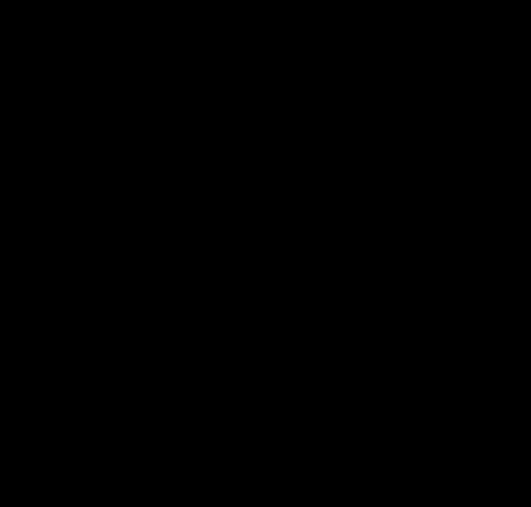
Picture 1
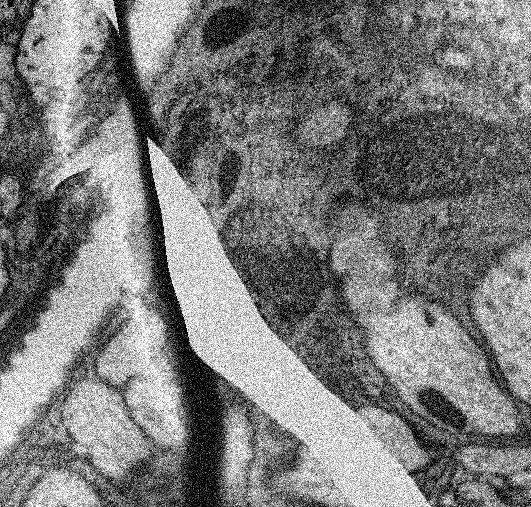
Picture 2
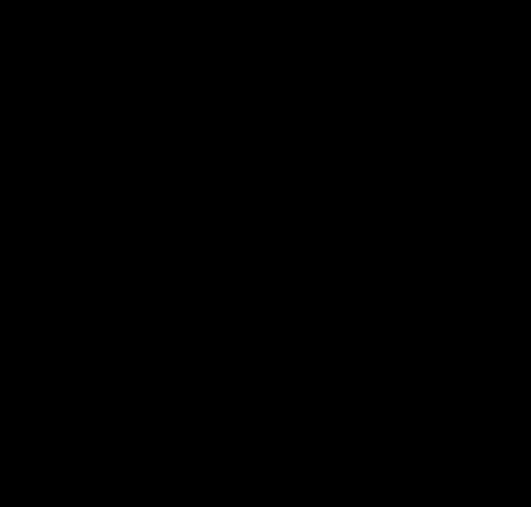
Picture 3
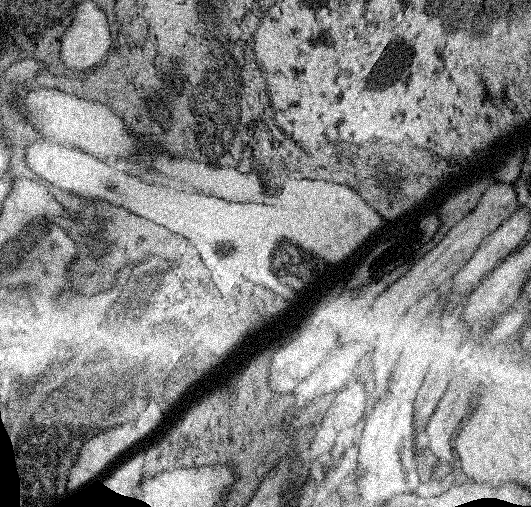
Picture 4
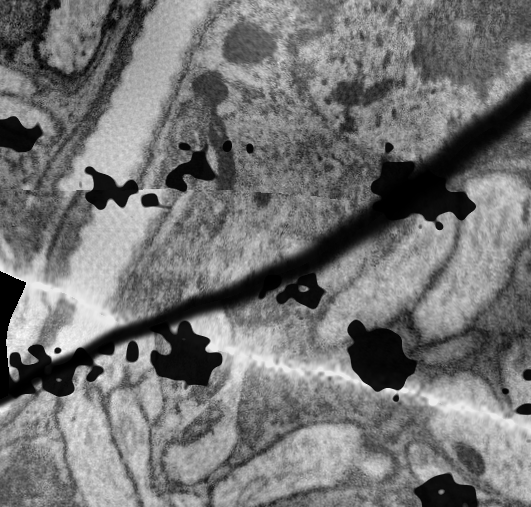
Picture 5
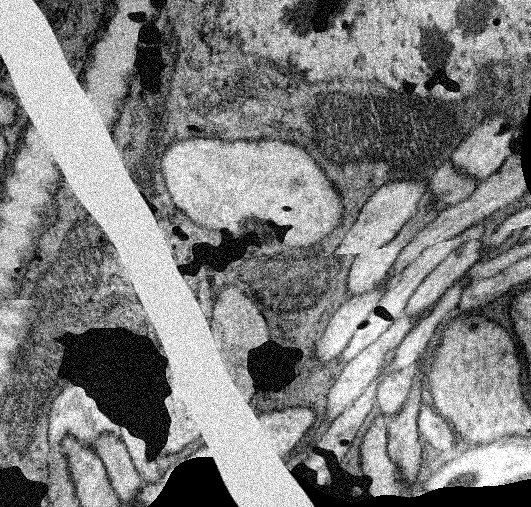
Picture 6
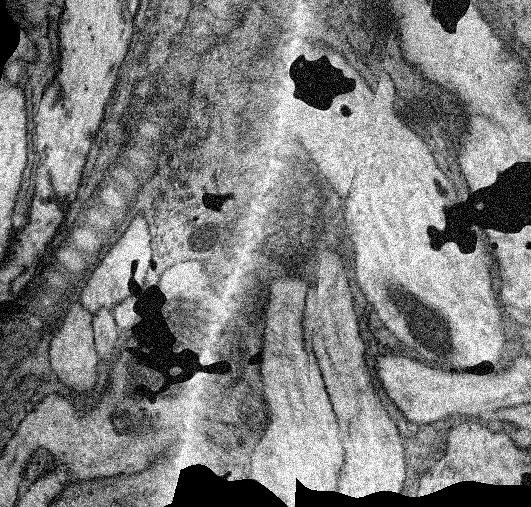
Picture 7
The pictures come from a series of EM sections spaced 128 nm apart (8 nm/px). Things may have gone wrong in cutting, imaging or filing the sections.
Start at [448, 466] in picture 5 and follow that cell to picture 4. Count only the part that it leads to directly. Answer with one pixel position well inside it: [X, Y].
[436, 269]

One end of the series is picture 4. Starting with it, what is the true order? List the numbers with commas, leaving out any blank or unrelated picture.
4, 6, 5, 2, 7

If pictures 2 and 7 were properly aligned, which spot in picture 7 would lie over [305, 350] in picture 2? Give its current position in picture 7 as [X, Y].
[304, 323]

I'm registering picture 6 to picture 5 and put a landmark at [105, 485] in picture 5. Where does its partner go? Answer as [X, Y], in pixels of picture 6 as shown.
[89, 488]

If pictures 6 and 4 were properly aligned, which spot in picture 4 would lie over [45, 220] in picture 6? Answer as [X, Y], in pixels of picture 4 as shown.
[126, 244]

